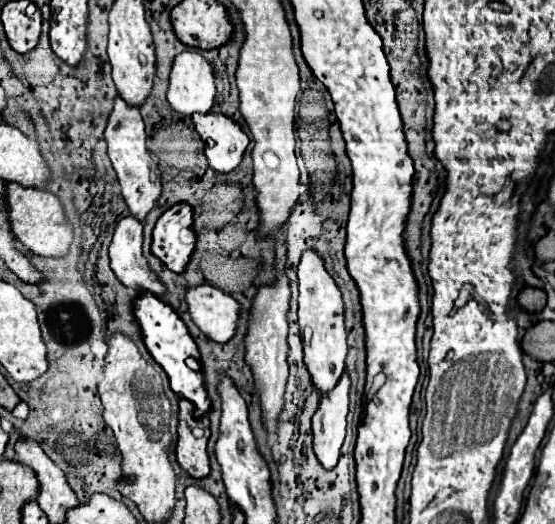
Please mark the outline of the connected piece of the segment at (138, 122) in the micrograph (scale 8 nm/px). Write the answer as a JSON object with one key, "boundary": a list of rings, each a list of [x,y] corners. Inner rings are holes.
{"boundary":[[[122,96],[114,98],[114,110],[108,116],[108,126],[104,130],[104,140],[108,144],[108,158],[118,174],[118,182],[122,186],[122,196],[130,208],[130,214],[138,220],[144,220],[146,214],[154,208],[162,184],[160,184],[160,170],[152,162],[148,148],[146,148],[146,134],[144,122],[140,116],[138,106],[130,106]]]}

